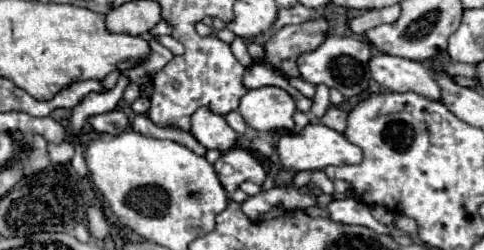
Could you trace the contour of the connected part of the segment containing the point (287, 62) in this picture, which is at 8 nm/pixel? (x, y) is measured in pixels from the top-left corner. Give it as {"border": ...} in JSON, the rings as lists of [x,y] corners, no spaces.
{"border":[[[317,17],[317,21],[305,21],[301,25],[285,25],[265,43],[265,59],[287,75],[299,75],[295,59],[301,53],[317,49],[327,37],[327,27],[325,17]]]}

